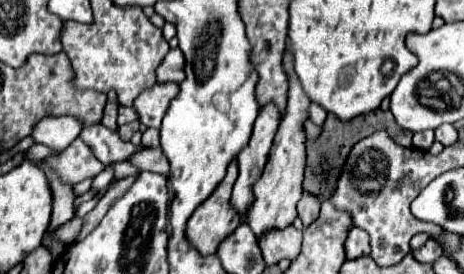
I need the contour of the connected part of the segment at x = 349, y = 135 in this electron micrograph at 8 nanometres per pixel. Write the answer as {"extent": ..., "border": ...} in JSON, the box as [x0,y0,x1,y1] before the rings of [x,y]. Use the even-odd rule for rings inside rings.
{"extent":[303,110,411,202],"border":[[[375,110],[371,114],[363,114],[363,116],[357,116],[357,120],[353,122],[347,122],[347,124],[339,124],[335,120],[335,116],[327,116],[325,124],[323,124],[323,132],[319,134],[317,140],[311,140],[307,142],[307,162],[305,162],[305,176],[303,176],[303,192],[309,192],[313,196],[319,196],[321,202],[329,200],[331,194],[333,194],[333,188],[337,184],[337,176],[341,174],[343,166],[345,166],[345,160],[351,152],[351,148],[355,146],[355,142],[359,142],[361,138],[369,136],[373,130],[385,130],[397,144],[401,144],[403,148],[409,148],[411,146],[411,132],[403,132],[391,112],[383,112],[383,110]]]}

